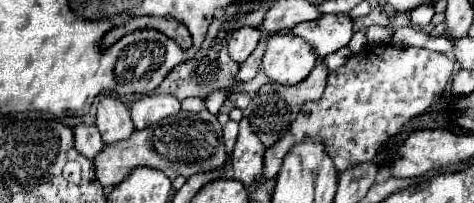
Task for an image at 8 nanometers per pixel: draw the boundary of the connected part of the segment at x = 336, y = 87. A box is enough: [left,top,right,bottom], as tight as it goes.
[262,46,452,178]

